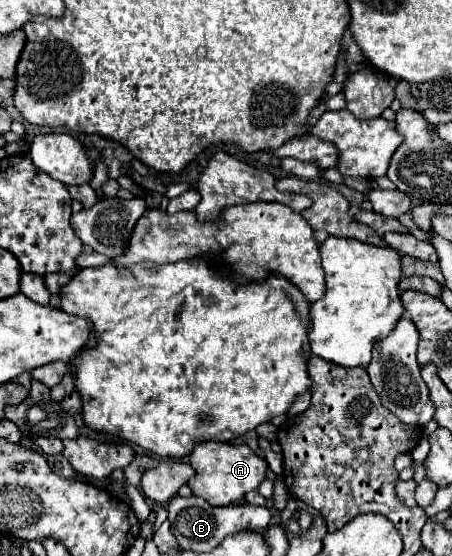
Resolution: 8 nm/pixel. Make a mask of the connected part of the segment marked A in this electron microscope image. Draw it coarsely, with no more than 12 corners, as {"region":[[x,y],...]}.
{"region":[[202,442],[188,486],[230,506],[266,480],[266,460],[246,444]]}

